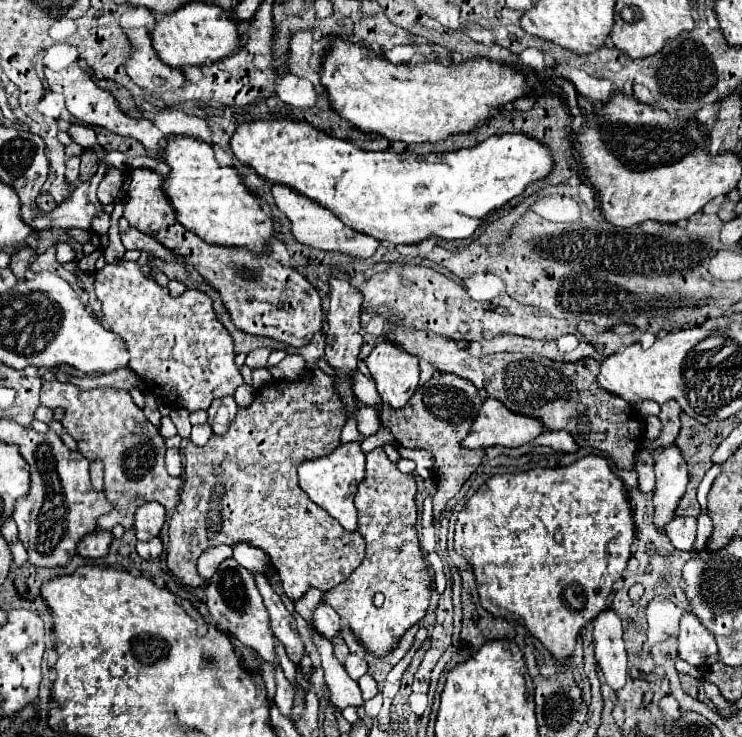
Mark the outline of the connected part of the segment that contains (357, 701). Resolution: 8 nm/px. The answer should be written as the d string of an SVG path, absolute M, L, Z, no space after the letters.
M320 645L318 649L318 655L320 655L320 665L324 669L324 679L330 687L330 701L342 709L346 705L362 705L362 697L360 697L360 687L358 683L348 675L348 671L344 669L344 665L334 657L332 653L332 647L330 645Z

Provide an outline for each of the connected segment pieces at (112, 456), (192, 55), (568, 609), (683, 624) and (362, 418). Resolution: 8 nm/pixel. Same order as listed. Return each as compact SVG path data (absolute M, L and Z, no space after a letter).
M44 381L42 391L40 391L40 403L56 409L62 407L64 409L64 419L62 425L66 427L66 431L74 437L74 441L78 443L80 453L90 461L100 461L104 465L104 491L106 491L106 499L112 503L112 511L106 515L98 517L98 529L112 529L114 525L122 525L124 529L130 529L134 525L134 513L140 505L148 503L148 501L156 501L160 505L164 505L166 511L174 509L180 497L180 489L182 489L182 479L180 477L170 477L166 473L164 467L164 437L160 435L160 431L144 417L142 409L136 407L136 403L132 401L128 391L120 391L120 389L92 389L92 391L80 391L78 387L70 385L70 383L60 383L60 381Z
M184 5L178 13L156 21L152 29L152 45L158 51L160 59L176 69L184 69L188 65L210 65L230 57L240 49L240 31L236 19L228 17L226 11L218 5Z
M588 455L568 467L536 467L516 475L494 475L468 499L458 515L454 549L474 569L482 607L494 617L524 623L558 663L572 655L580 629L608 607L612 587L632 555L634 521L622 485L604 457Z
M690 611L680 619L678 653L684 661L696 667L706 667L718 661L718 647L712 633L708 633Z
M360 407L358 409L358 431L362 433L362 437L374 435L380 429L380 421L376 411L372 411L372 407Z

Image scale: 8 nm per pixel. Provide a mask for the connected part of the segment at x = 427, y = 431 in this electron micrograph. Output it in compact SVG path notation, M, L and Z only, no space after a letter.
M434 373L430 381L426 381L414 397L402 407L394 409L386 403L380 405L380 421L382 427L390 429L392 435L410 449L424 449L434 457L434 479L436 479L436 495L434 501L434 519L438 519L444 511L444 505L448 499L452 499L464 485L464 481L480 467L482 457L486 455L486 449L466 449L462 445L462 437L470 433L470 427L474 419L478 417L478 411L482 403L486 401L486 393L476 389L470 381L462 377L454 377L450 373Z

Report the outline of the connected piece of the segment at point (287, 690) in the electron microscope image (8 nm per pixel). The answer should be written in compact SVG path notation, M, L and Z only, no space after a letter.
M272 665L274 667L274 677L276 677L276 695L274 695L274 703L282 709L282 713L290 715L290 701L294 697L294 689L290 685L290 681L284 677L282 667L280 665Z

